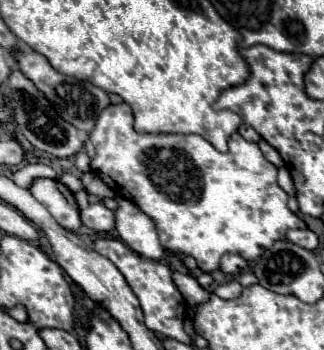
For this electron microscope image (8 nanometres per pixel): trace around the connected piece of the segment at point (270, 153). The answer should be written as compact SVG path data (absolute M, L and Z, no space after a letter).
M260 140L258 146L260 146L260 150L262 150L262 154L264 154L264 158L266 158L268 162L272 162L274 166L284 166L280 154L278 154L278 152L276 152L276 150L266 142L266 140Z

